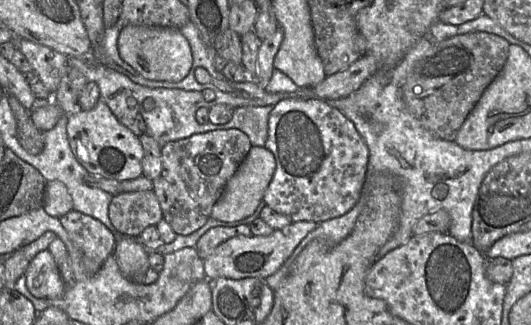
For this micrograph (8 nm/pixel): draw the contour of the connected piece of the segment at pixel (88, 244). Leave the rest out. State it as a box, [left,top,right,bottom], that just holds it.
[59,210,116,275]

